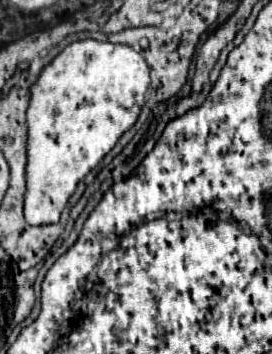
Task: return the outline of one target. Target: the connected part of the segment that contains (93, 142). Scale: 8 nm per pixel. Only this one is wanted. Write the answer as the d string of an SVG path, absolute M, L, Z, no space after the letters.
M76 41L44 67L38 81L32 85L26 121L28 191L23 213L30 225L58 223L76 185L136 123L148 87L150 75L144 57L128 45L108 41Z

